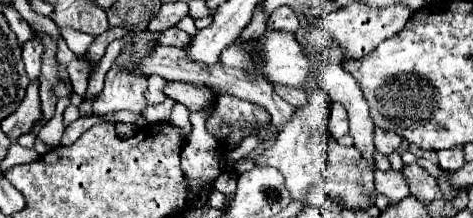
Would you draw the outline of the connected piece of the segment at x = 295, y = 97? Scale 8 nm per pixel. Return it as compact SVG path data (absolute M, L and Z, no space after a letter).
M274 85L274 91L278 95L282 95L282 99L286 99L288 103L296 105L296 107L302 107L306 105L306 99L308 99L308 93L304 89L292 89L292 87L280 87L280 85Z

